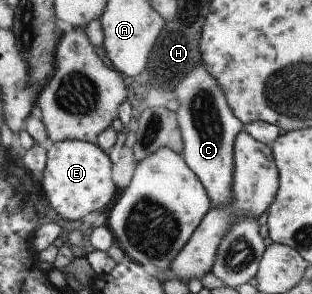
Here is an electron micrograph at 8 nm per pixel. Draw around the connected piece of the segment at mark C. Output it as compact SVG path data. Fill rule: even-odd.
M204 63L193 69L174 93L180 103L177 112L184 140L182 154L205 184L213 207L226 208L234 197L235 143L245 125L229 106L225 91Z

